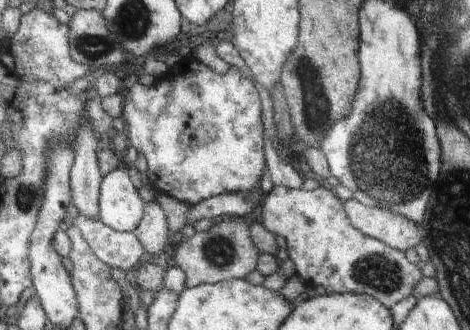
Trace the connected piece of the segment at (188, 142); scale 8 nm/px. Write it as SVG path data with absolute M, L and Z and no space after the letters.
M189 56L188 58L190 60L184 58L184 62L176 64L174 68L170 66L170 70L168 70L170 76L164 76L166 71L164 73L160 72L162 76L159 76L153 85L146 87L136 80L125 85L123 90L123 116L119 123L128 124L130 144L136 148L138 153L144 154L144 158L146 158L148 164L147 180L158 193L167 194L172 198L176 198L176 200L192 206L210 197L217 197L222 193L244 193L245 195L249 195L253 193L254 186L260 182L260 176L262 176L264 166L266 166L266 160L264 160L264 142L262 142L262 136L264 136L262 110L260 110L262 106L260 106L258 90L252 84L252 80L244 78L240 74L240 70L236 67L231 66L226 74L220 75L193 56Z

